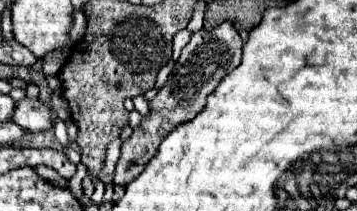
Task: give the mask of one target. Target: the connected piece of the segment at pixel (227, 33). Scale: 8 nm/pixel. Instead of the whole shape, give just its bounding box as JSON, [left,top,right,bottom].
[114,21,242,187]

